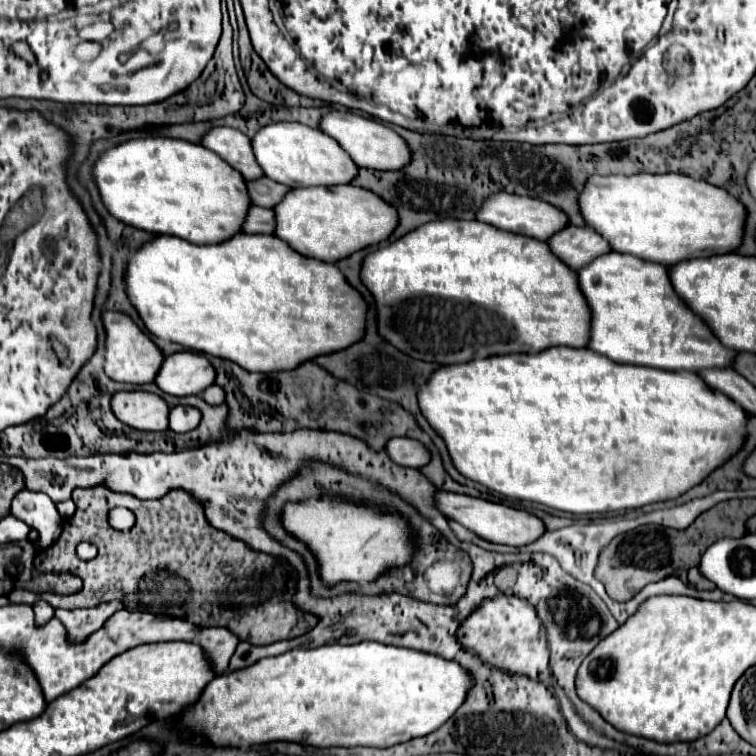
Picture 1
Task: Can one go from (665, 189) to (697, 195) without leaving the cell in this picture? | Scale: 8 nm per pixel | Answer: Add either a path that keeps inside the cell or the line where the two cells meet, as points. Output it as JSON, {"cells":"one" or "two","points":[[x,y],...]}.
{"cells":"one","points":[[681,197]]}

